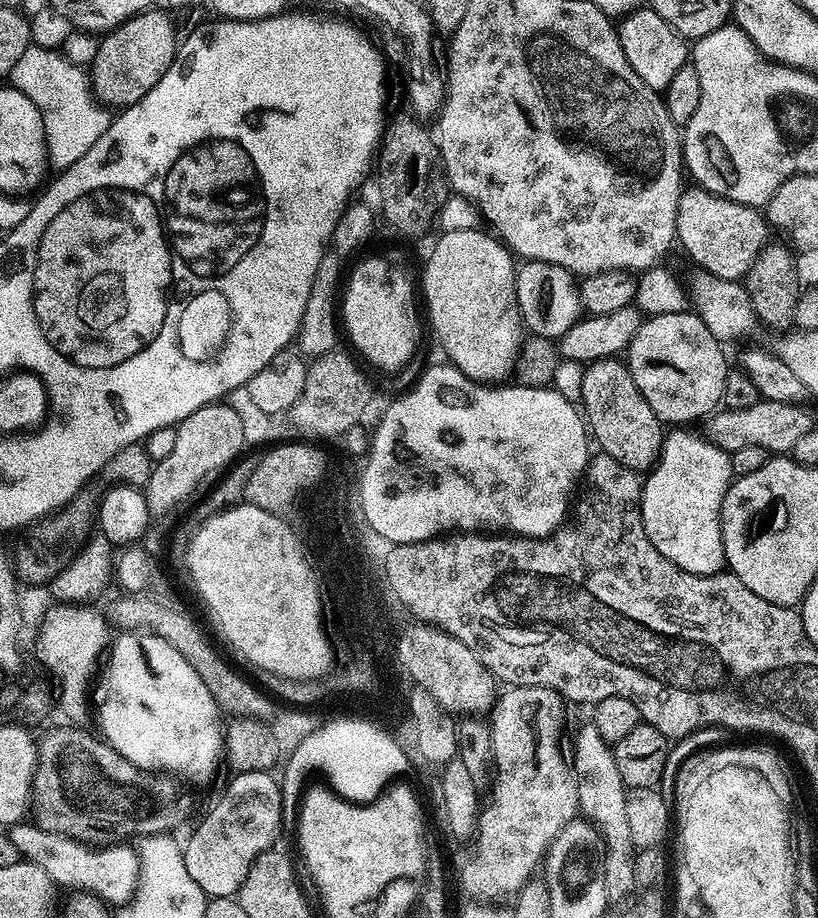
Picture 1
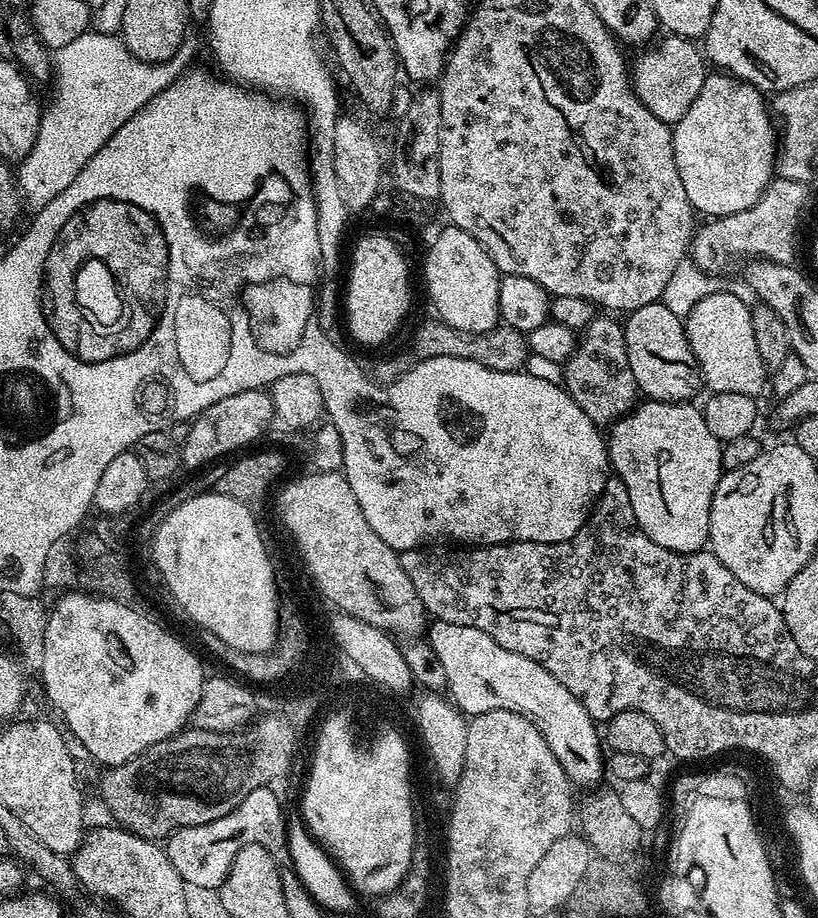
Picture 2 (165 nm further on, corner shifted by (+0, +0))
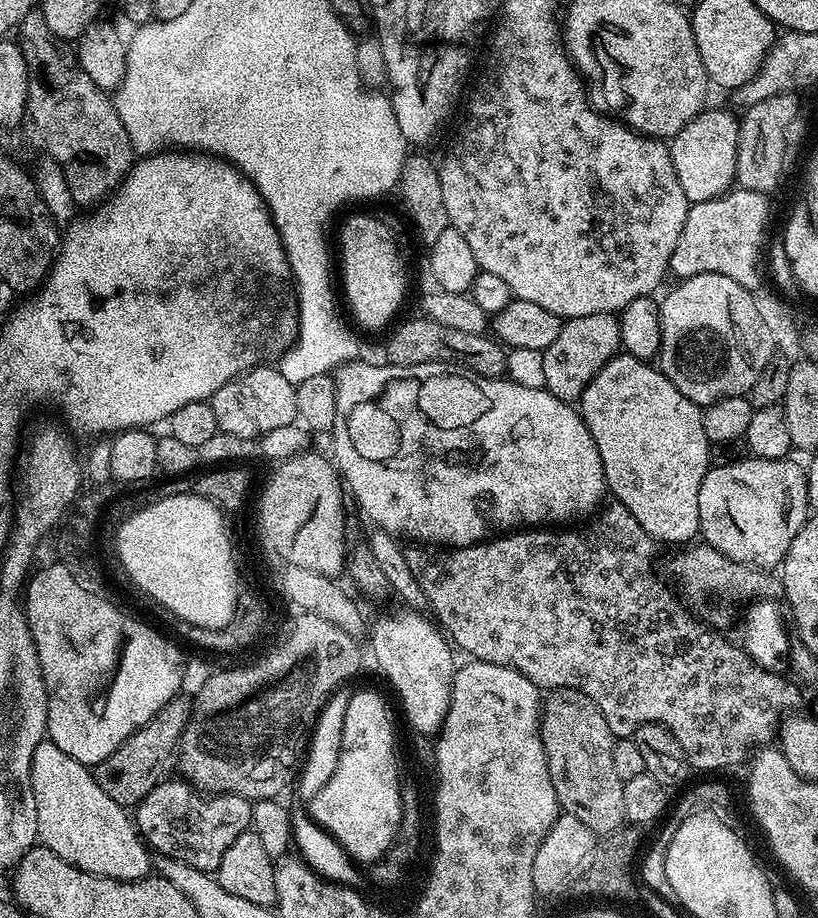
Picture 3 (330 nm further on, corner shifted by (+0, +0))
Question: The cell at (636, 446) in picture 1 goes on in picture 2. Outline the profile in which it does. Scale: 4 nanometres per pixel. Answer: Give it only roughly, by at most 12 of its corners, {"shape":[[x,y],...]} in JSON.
{"shape":[[597,314],[562,367],[597,426],[636,407],[624,325]]}

